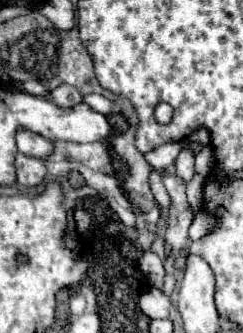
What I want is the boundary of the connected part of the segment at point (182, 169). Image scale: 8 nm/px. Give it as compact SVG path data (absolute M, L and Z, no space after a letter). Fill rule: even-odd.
M185 149L185 151L179 153L179 157L177 157L177 161L175 161L175 175L177 175L183 183L189 183L189 181L193 179L193 175L195 175L193 163L195 163L195 155L193 155L189 149Z

